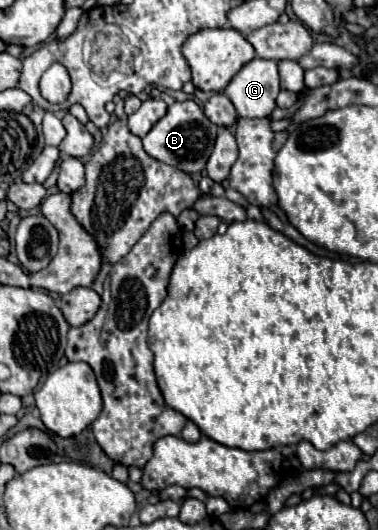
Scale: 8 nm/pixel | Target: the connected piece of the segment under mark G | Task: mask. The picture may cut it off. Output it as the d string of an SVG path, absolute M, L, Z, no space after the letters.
M253 58L233 76L223 92L233 102L241 118L269 116L279 94L277 62Z

